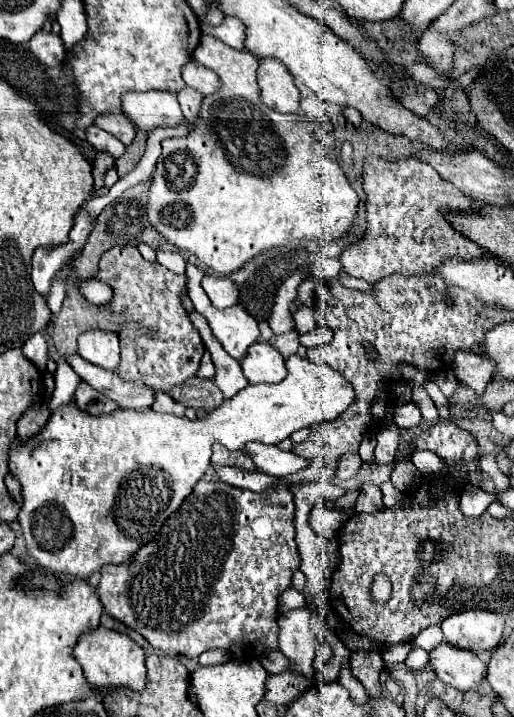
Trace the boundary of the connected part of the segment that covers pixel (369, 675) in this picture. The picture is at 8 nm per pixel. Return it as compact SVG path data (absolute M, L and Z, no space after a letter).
M354 652L350 658L352 676L366 688L370 700L382 696L382 686L378 678L382 668L384 668L384 660L378 652Z

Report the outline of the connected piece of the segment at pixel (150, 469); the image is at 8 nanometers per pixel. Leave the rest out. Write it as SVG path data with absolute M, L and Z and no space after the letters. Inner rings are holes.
M292 354L286 358L286 370L288 376L280 384L246 386L204 418L190 420L186 416L158 414L154 410L136 412L122 408L108 416L88 416L88 412L80 412L80 408L70 402L56 408L48 418L48 424L44 424L42 432L36 436L24 442L16 436L8 448L8 472L16 476L22 486L18 522L28 554L54 574L88 580L90 574L104 564L126 562L140 546L148 544L160 532L164 520L178 510L182 500L208 470L212 444L224 444L234 450L244 448L246 442L276 444L294 430L334 420L354 402L354 390L348 380L328 366Z

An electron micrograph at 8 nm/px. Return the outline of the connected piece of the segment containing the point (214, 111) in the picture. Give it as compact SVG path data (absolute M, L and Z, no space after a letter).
M202 34L200 44L196 46L194 54L192 54L202 66L210 68L212 72L216 72L220 76L220 88L212 94L212 96L204 96L198 118L192 124L192 130L186 138L168 138L162 140L162 154L156 162L156 170L152 174L152 184L148 190L148 222L156 228L156 232L160 232L170 244L174 244L176 248L182 248L190 254L194 254L200 262L204 262L206 266L210 266L212 270L216 270L222 276L230 276L232 272L240 270L250 258L254 258L256 254L260 254L262 250L274 248L274 246L286 246L294 240L300 238L316 238L320 242L330 242L330 240L340 240L346 238L348 232L354 226L354 216L356 216L356 206L358 206L358 196L352 190L350 182L346 180L338 160L336 160L336 144L334 144L334 126L332 122L310 122L310 120L296 120L296 118L306 118L300 114L282 114L276 112L272 108L268 108L266 104L262 104L260 100L260 88L256 82L256 68L258 68L258 58L252 56L246 50L234 50L230 46L226 46L224 42L220 42L214 36Z

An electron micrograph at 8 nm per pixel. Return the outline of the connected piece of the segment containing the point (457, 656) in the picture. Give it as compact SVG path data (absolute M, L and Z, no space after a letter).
M442 642L428 656L436 676L460 692L474 690L486 678L486 664L464 648L452 648L452 644Z

